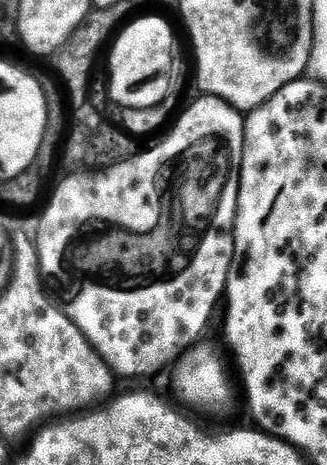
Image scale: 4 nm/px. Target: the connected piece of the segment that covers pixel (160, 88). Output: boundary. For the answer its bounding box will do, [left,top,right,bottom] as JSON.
[110,17,175,109]

